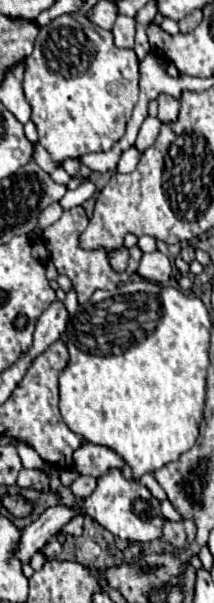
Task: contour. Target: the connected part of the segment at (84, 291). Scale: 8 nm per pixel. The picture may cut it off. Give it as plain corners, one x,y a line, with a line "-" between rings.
76,206
76,208
64,210
62,218
58,222
54,222
52,226
48,226
44,230
44,236
42,236
58,274
66,274
72,280
80,304
86,302
98,288
100,290
114,290
120,282
126,282
138,270
138,262
142,258
142,250
138,246
132,246
132,254
128,254
130,256
128,268
124,272
114,272
110,266
110,254
108,254
107,249
84,250
80,246
80,234
86,230
86,226
88,226
88,216
84,214
84,210
80,206

